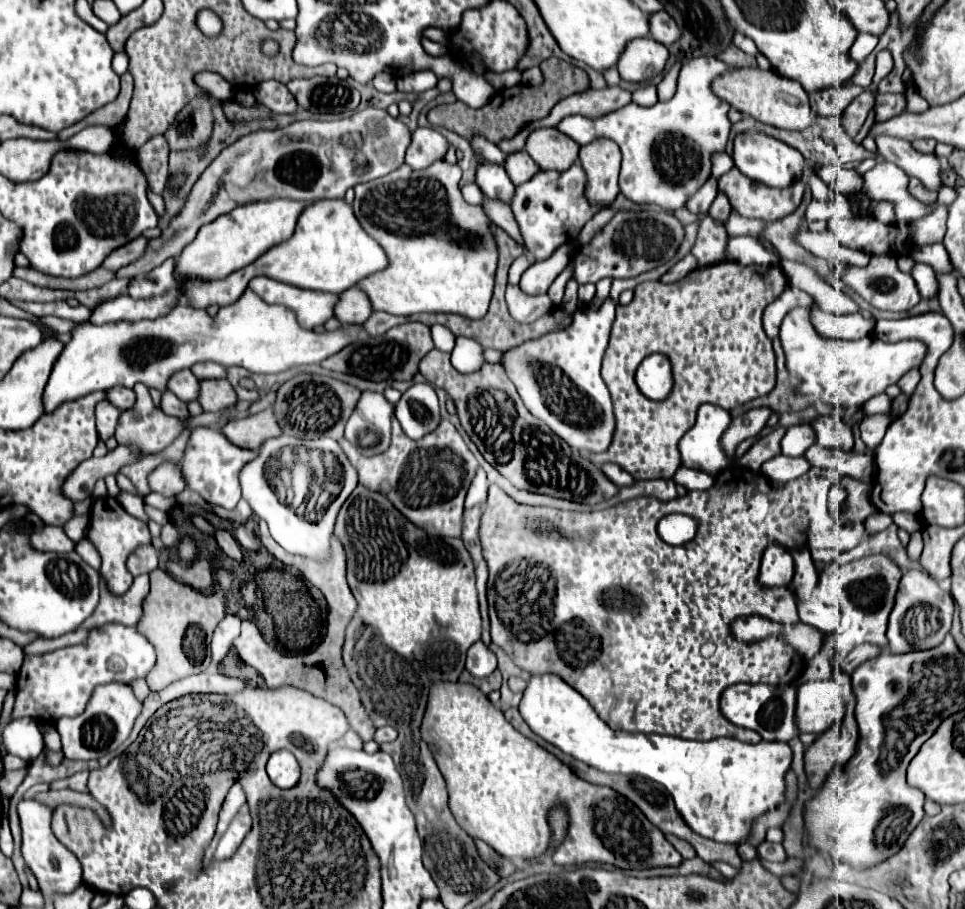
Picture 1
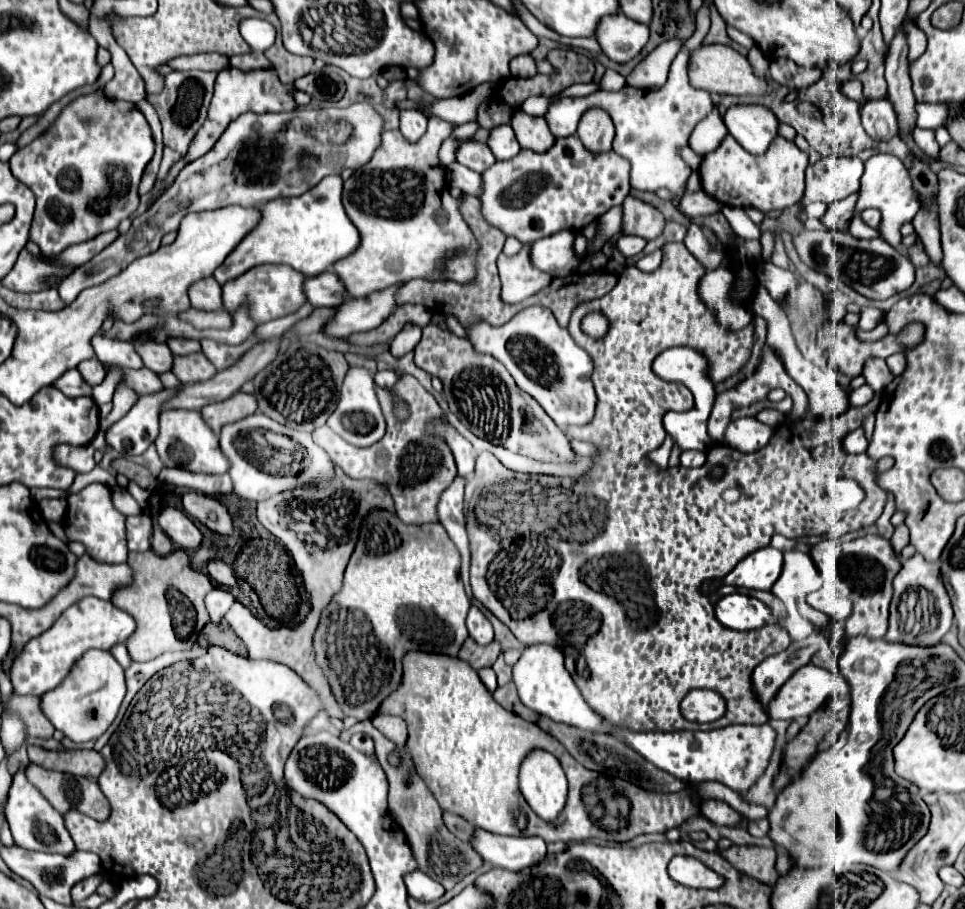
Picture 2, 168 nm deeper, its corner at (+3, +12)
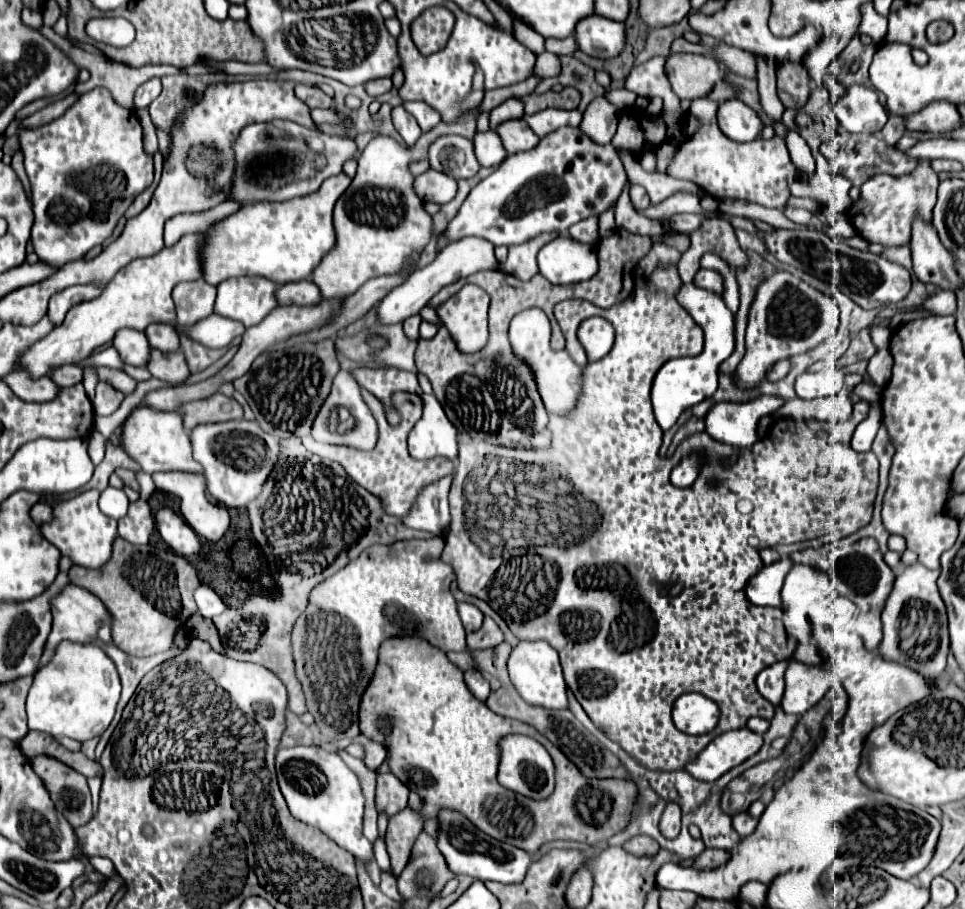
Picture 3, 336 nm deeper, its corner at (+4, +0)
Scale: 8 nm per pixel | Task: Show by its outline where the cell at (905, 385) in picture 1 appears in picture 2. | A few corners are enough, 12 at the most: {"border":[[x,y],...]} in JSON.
{"border":[[889,355],[885,363],[893,375],[905,369],[905,355]]}

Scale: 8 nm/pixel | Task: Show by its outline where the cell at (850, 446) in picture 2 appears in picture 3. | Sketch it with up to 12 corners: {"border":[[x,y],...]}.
{"border":[[872,403],[870,415],[856,427],[852,449],[870,451],[880,427],[880,403]]}

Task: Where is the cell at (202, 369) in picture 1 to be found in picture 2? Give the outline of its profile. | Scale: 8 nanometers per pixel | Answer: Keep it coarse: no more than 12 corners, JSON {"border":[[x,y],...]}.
{"border":[[167,339],[175,355],[201,351],[195,339]]}

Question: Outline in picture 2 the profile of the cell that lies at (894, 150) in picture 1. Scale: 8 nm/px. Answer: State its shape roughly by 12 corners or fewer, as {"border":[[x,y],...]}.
{"border":[[867,99],[859,115],[873,139],[899,133],[887,99]]}

